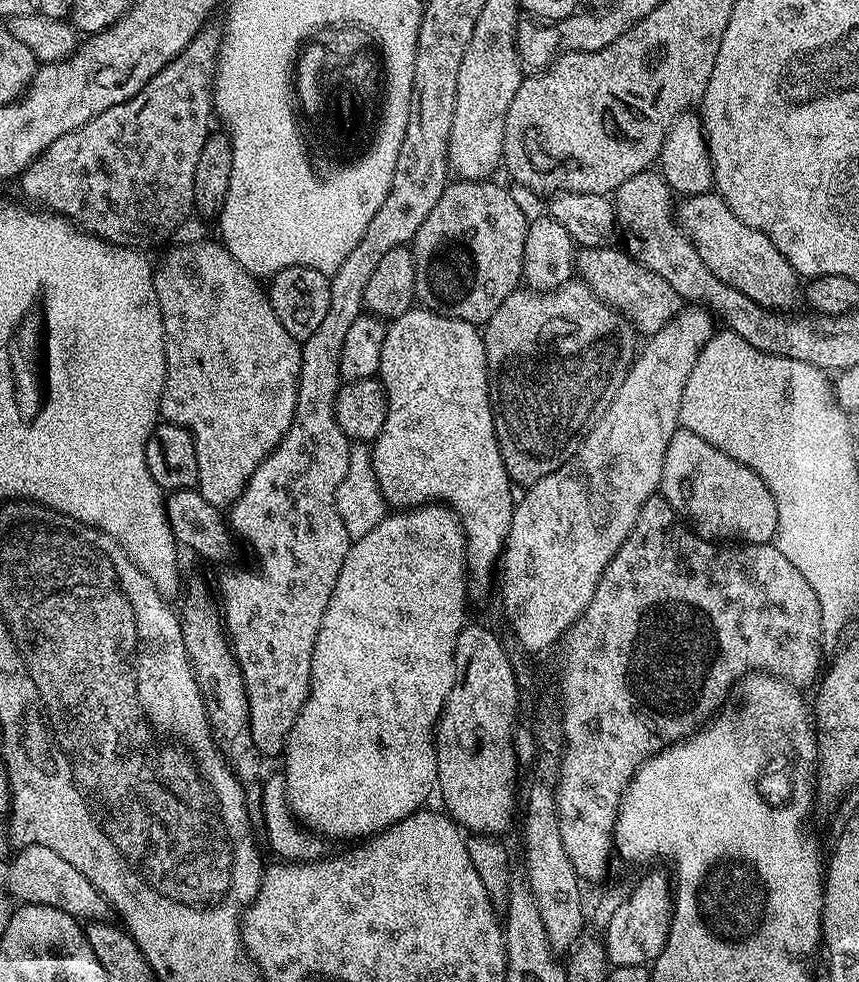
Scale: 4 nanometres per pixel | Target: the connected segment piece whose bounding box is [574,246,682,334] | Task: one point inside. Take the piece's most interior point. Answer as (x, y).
(629, 287)

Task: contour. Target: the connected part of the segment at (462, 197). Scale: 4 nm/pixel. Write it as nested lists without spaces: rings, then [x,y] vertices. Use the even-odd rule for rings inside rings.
[[[453,179],[442,190],[442,198],[438,198],[438,203],[434,205],[434,210],[430,210],[430,215],[426,218],[426,222],[422,222],[422,226],[418,230],[418,234],[412,241],[410,247],[412,249],[412,257],[416,263],[416,298],[423,307],[428,308],[431,312],[437,312],[443,316],[449,316],[451,320],[461,320],[462,322],[470,322],[477,326],[487,324],[489,318],[494,314],[494,310],[498,310],[498,306],[502,306],[502,302],[506,302],[506,298],[510,298],[512,292],[517,291],[521,287],[524,271],[522,270],[522,258],[526,250],[526,230],[528,229],[529,213],[526,214],[520,209],[520,204],[503,188],[500,184],[492,184],[491,179],[487,180],[462,180]]]

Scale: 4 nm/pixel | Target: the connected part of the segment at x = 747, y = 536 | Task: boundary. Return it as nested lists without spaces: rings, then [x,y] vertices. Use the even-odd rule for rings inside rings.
[[[677,427],[674,438],[670,438],[660,492],[673,510],[686,517],[696,535],[706,540],[744,544],[775,541],[778,506],[766,482],[762,482],[754,470],[742,466],[742,462],[722,454],[722,450],[710,446],[710,442],[702,442],[698,434],[686,427]]]

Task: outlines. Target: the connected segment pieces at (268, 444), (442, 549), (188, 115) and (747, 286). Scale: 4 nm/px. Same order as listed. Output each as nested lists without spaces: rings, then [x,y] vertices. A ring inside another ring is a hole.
[[[204,240],[201,244],[188,244],[185,248],[176,248],[164,256],[161,264],[154,268],[154,286],[158,294],[158,306],[162,310],[162,326],[164,327],[164,349],[166,350],[166,378],[160,399],[160,415],[167,423],[177,424],[187,430],[194,438],[194,446],[198,450],[198,490],[210,506],[221,510],[227,509],[242,494],[244,487],[260,463],[273,452],[282,442],[286,430],[290,430],[294,410],[298,402],[298,386],[300,385],[300,346],[296,340],[282,326],[276,317],[269,293],[260,289],[261,281],[250,275],[238,261],[230,255],[223,243]]]
[[[423,504],[421,508],[410,508],[407,510],[396,510],[391,514],[385,515],[382,522],[378,522],[378,526],[374,526],[374,530],[370,530],[370,534],[366,534],[366,538],[358,538],[351,541],[348,553],[346,554],[346,562],[342,562],[342,574],[338,574],[338,582],[334,586],[334,594],[330,598],[330,602],[326,606],[326,614],[322,618],[322,626],[318,630],[318,638],[314,642],[314,654],[312,655],[312,665],[310,666],[310,674],[312,681],[310,682],[310,690],[306,702],[302,706],[302,710],[298,714],[298,718],[294,722],[294,726],[288,735],[288,743],[284,745],[282,753],[282,761],[284,760],[284,769],[282,775],[284,777],[284,785],[288,788],[288,804],[292,807],[292,814],[300,821],[303,827],[308,831],[319,834],[321,837],[332,840],[356,840],[352,842],[360,842],[365,838],[371,838],[378,832],[384,832],[390,826],[394,826],[400,820],[404,820],[410,814],[421,811],[425,807],[424,804],[428,800],[428,795],[435,793],[438,788],[436,779],[436,726],[440,723],[440,717],[444,715],[444,707],[448,701],[450,690],[456,681],[456,643],[458,642],[458,634],[464,628],[466,617],[464,617],[464,607],[470,604],[468,594],[468,547],[466,546],[466,538],[464,537],[464,527],[461,526],[460,520],[456,513],[448,507],[447,504]]]
[[[212,22],[205,23],[199,34],[190,42],[190,46],[186,46],[186,50],[182,50],[182,54],[178,54],[178,58],[171,60],[162,71],[154,74],[154,78],[150,78],[150,82],[146,82],[146,86],[142,86],[142,90],[138,90],[138,94],[134,94],[134,98],[130,98],[124,104],[110,106],[110,110],[102,110],[102,114],[90,118],[90,122],[86,122],[86,126],[82,126],[70,134],[62,134],[62,138],[58,138],[58,142],[52,142],[35,164],[31,164],[27,170],[20,173],[18,185],[20,184],[21,190],[30,199],[37,200],[40,203],[37,205],[56,213],[57,216],[64,216],[67,220],[72,221],[77,228],[92,233],[93,236],[104,240],[107,244],[149,250],[148,248],[154,247],[155,244],[170,239],[187,222],[188,215],[193,215],[196,206],[194,202],[194,169],[198,166],[198,157],[202,154],[202,146],[206,146],[206,138],[213,127],[213,125],[211,126],[212,120],[214,124],[212,86],[216,82],[216,62],[220,59],[221,39],[221,29],[215,28]]]
[[[715,191],[683,197],[678,204],[678,223],[690,238],[694,250],[698,250],[698,258],[702,258],[702,262],[706,262],[711,272],[718,274],[726,286],[742,290],[746,298],[758,302],[758,306],[763,308],[795,309],[792,307],[796,299],[799,301],[802,296],[802,280],[794,266],[790,266],[782,250],[770,242],[765,232],[746,226],[746,222],[738,219]]]

